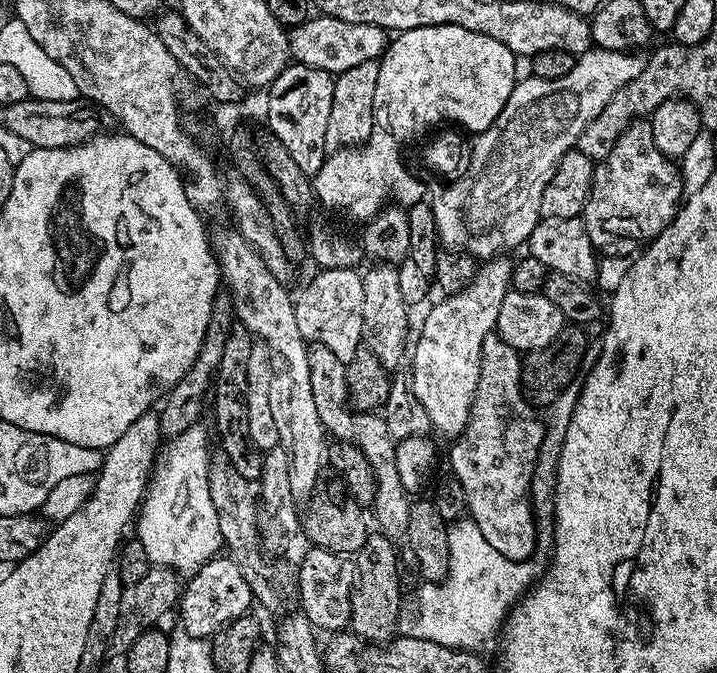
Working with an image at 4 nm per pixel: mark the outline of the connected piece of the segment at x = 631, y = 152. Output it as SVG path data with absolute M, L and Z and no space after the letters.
M627 127L614 146L614 150L603 162L594 168L592 192L582 213L582 219L588 237L592 239L593 249L604 250L607 244L616 244L619 240L655 240L658 233L665 228L678 211L678 201L682 192L678 187L678 172L671 168L669 161L659 152L652 141L651 127Z

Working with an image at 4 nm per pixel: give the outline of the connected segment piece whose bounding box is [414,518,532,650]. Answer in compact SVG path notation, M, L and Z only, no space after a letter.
M464 518L459 522L453 523L448 528L448 542L449 542L449 572L445 577L441 592L436 596L436 604L424 604L420 608L420 613L416 616L416 628L414 628L414 635L423 640L430 642L438 642L442 646L450 646L451 648L466 648L469 650L480 650L487 640L492 640L496 636L496 631L503 629L506 624L506 617L509 615L510 609L529 591L530 583L528 579L531 578L532 572L524 562L515 562L506 559L502 554L498 554L498 550L494 550L494 546L490 546L490 542L486 542L486 538L482 538L482 530L478 530L478 526L472 523L471 519Z

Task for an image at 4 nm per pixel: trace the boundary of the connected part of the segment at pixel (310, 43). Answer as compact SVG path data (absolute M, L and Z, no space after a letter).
M317 15L305 20L289 33L289 53L299 64L310 65L337 76L359 63L379 59L388 45L385 29L372 23L350 23Z

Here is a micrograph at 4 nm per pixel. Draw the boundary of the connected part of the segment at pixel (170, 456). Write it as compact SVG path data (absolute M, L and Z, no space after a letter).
M197 422L190 425L186 430L182 430L182 434L171 437L170 443L172 444L168 448L168 454L164 458L164 466L155 471L154 477L151 479L150 485L147 487L146 493L143 496L142 503L138 508L138 519L135 521L138 531L138 538L142 542L142 546L146 550L149 561L156 566L167 566L169 564L172 568L177 568L180 572L185 574L191 574L197 572L199 568L208 560L213 559L217 555L216 551L221 551L224 539L222 534L218 530L218 514L214 510L214 502L210 498L210 478L208 477L208 465L210 463L210 455L208 456L208 436L210 440L210 432L203 428L203 423Z

